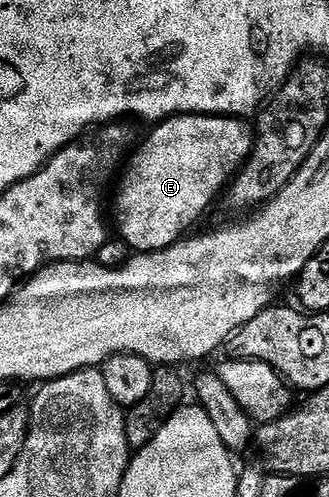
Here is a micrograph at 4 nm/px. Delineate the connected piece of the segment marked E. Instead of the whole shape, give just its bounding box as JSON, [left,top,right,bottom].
[115,113,253,255]

